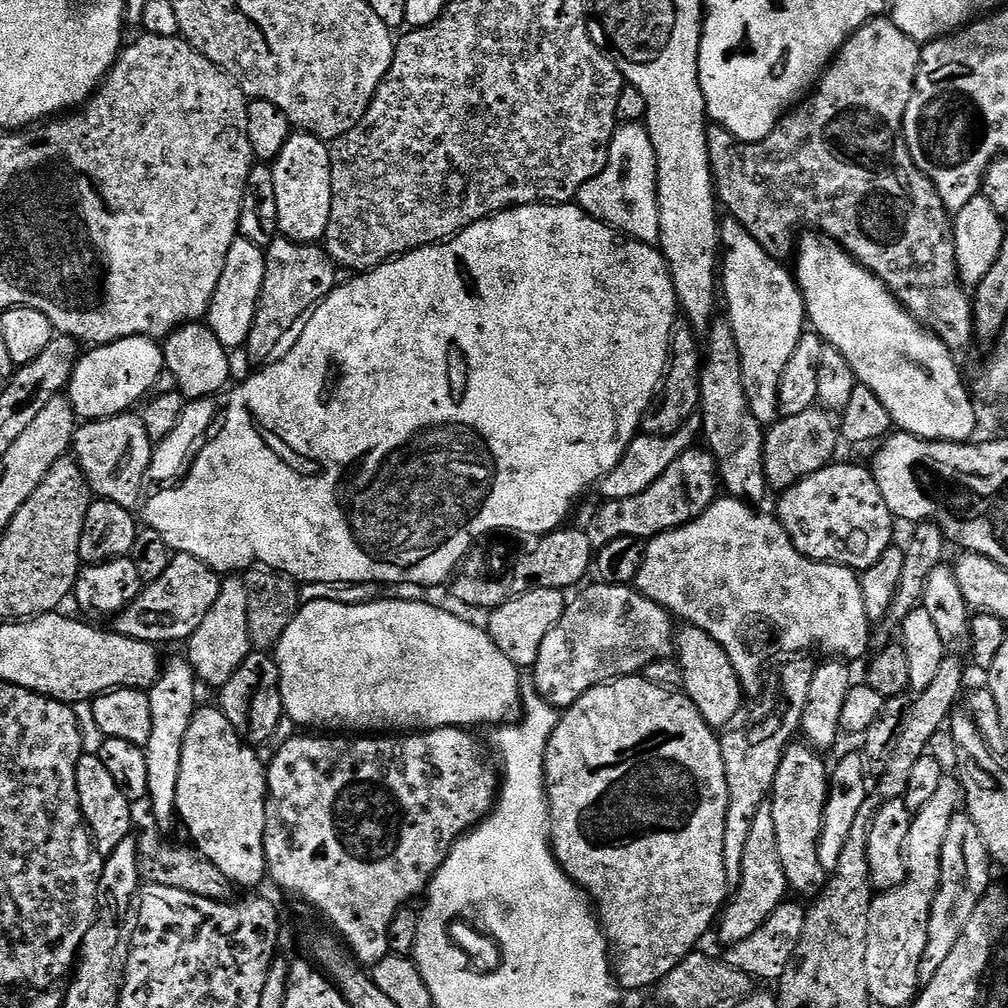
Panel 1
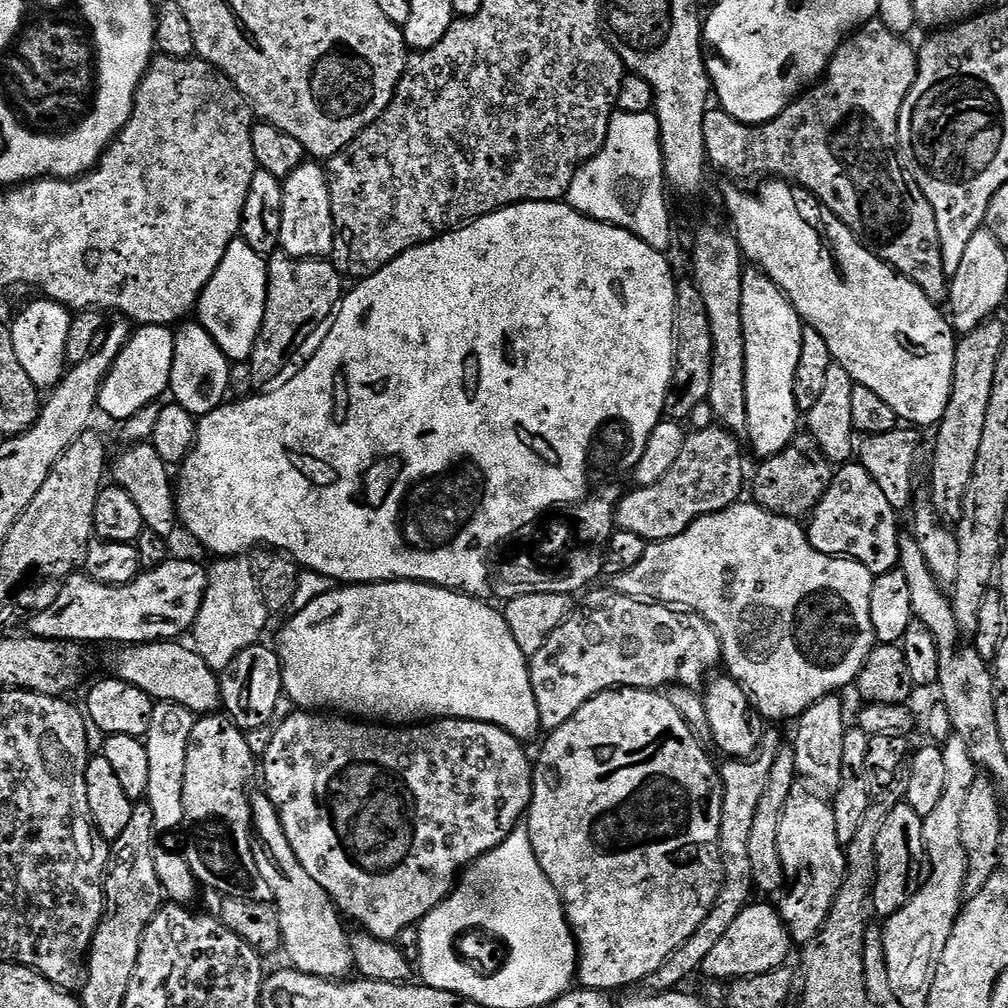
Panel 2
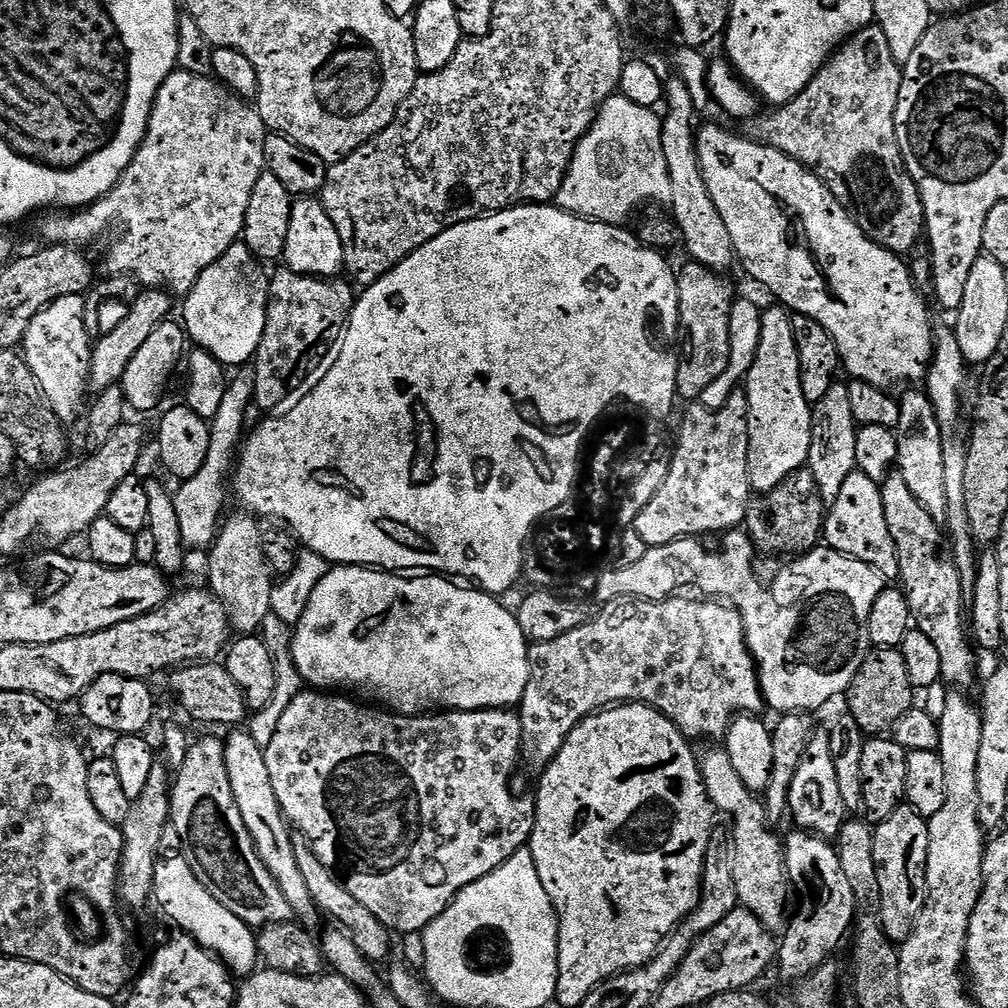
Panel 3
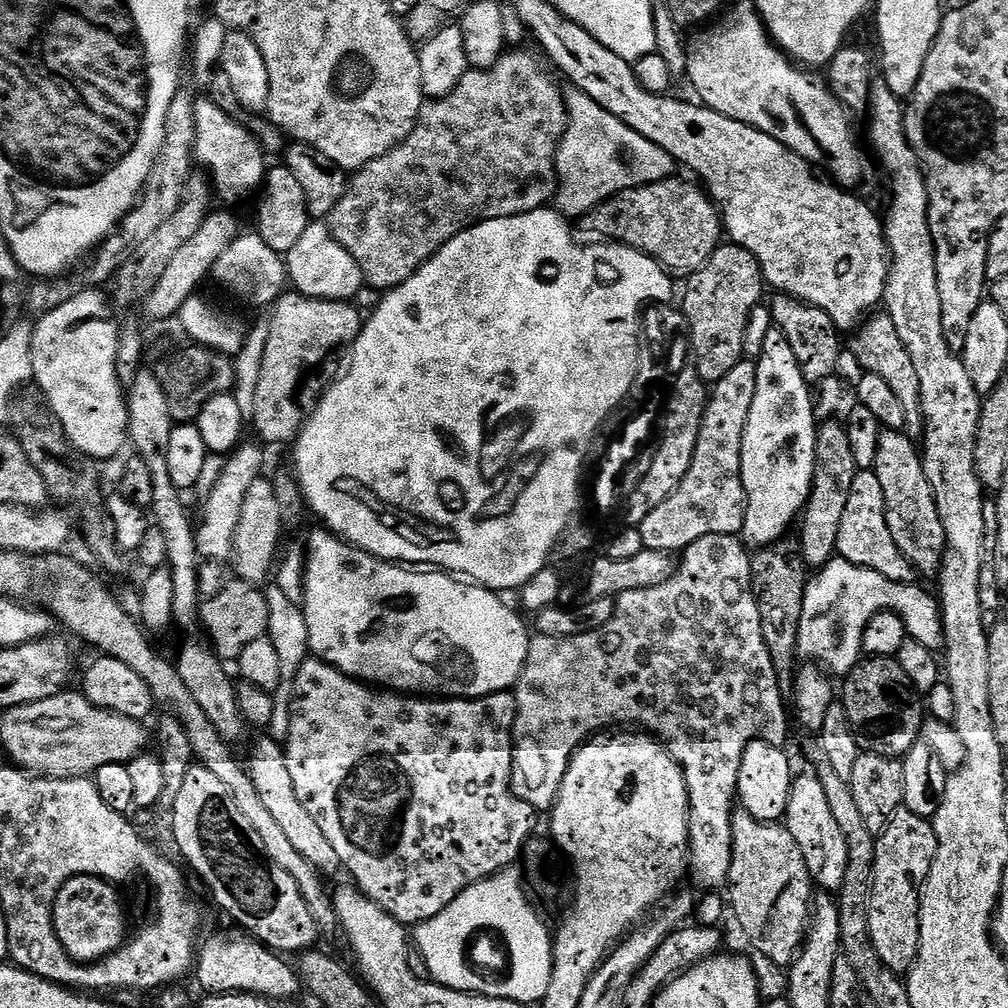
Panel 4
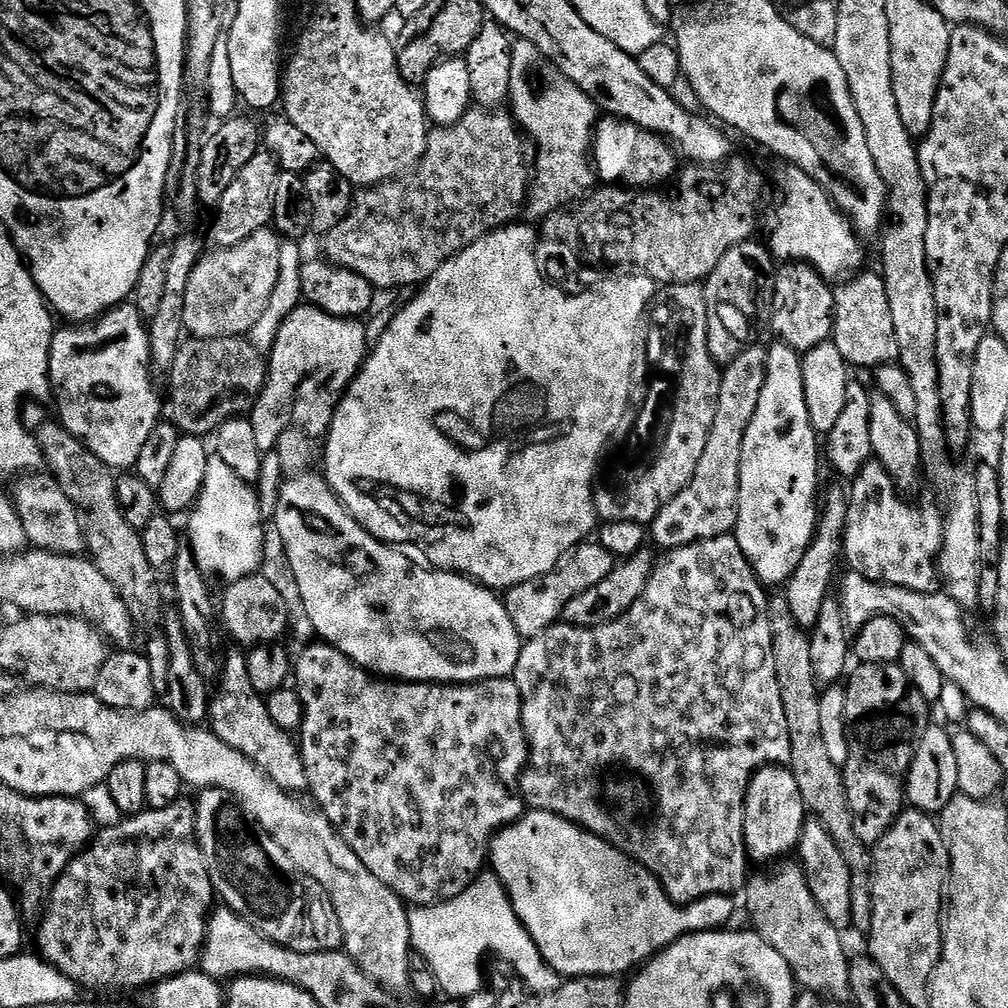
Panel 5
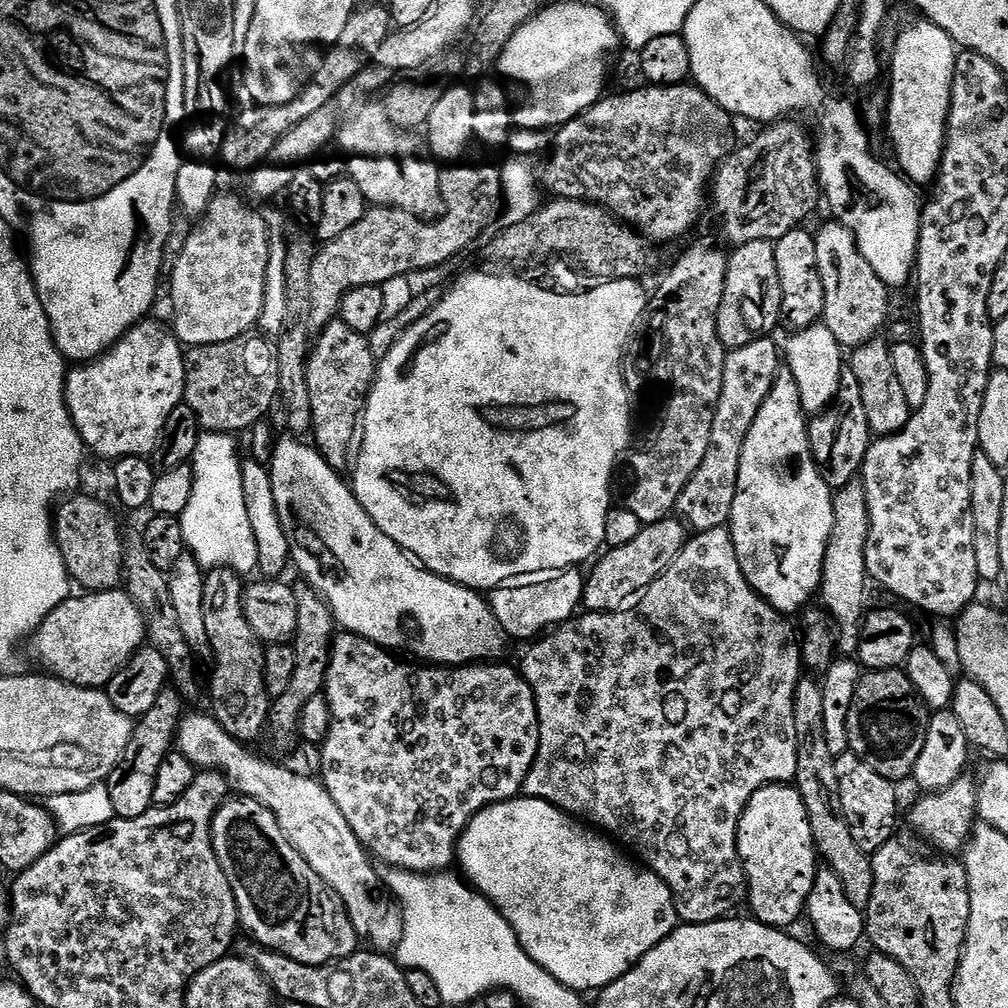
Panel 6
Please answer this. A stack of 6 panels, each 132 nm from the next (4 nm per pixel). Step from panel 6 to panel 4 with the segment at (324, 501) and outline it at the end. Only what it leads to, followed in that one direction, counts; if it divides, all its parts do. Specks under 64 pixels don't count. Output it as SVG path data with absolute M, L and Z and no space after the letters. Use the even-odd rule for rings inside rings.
M316 526L306 537L306 547L302 607L315 659L324 660L354 680L401 694L475 698L509 691L520 679L528 657L530 628L528 632L520 621L521 613L507 608L497 593L443 570L413 570L379 560L323 526Z

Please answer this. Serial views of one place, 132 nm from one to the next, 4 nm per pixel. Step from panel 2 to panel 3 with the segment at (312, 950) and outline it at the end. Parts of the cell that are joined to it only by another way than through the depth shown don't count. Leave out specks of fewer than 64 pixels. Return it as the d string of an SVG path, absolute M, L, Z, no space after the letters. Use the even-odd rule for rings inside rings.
M248 730L229 732L232 733L224 740L226 774L230 774L230 790L234 794L234 802L238 802L238 814L242 814L242 822L246 822L246 830L250 830L250 838L266 870L270 870L274 882L278 882L278 886L286 894L286 900L290 902L295 919L304 928L315 929L315 924L322 919L322 916L310 894L309 887L306 886L305 879L302 878L301 871L298 870L298 861L294 858L292 844L294 832L280 809L278 794L274 794L264 750L255 742Z

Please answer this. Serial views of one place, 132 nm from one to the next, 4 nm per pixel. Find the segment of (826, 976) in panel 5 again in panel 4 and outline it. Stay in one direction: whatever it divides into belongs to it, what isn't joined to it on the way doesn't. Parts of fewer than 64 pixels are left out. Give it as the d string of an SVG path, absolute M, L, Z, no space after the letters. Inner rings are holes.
M741 807L733 811L732 869L726 885L726 900L745 938L770 963L791 966L808 934L814 885L806 858L802 858L798 842L794 842L783 823L759 820Z

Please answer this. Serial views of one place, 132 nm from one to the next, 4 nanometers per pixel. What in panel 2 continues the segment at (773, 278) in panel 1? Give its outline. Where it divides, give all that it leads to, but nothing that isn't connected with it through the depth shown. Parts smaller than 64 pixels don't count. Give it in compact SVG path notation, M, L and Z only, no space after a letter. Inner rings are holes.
M755 266L745 267L744 277L742 278L742 334L746 342L746 422L748 423L746 437L748 436L749 442L752 443L752 452L756 455L756 458L767 458L784 450L788 443L798 435L799 428L796 427L799 424L801 427L802 413L798 402L794 398L794 382L796 381L796 371L798 370L798 354L802 354L802 334L805 327L804 321L796 313L791 302L788 301L788 295L759 268Z

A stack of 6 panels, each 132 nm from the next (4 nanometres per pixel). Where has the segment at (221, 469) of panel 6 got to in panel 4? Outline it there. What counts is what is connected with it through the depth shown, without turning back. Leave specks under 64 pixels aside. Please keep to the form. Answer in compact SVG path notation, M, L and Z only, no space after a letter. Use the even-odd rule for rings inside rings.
M241 443L225 459L224 469L218 482L214 482L214 486L206 494L208 502L204 506L204 521L201 524L199 521L196 528L196 549L205 561L226 560L228 562L233 559L235 530L238 527L238 518L241 515L242 502L245 501L246 490L264 472L263 450L265 449L259 443L256 444Z

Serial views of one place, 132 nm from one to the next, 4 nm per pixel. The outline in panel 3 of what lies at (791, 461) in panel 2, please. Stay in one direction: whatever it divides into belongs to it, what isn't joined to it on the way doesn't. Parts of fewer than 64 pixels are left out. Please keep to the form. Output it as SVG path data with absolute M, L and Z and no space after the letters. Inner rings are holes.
M807 470L791 472L774 490L753 495L748 501L743 527L757 553L768 556L795 558L812 551L821 543L824 534L826 505L814 482L814 474Z

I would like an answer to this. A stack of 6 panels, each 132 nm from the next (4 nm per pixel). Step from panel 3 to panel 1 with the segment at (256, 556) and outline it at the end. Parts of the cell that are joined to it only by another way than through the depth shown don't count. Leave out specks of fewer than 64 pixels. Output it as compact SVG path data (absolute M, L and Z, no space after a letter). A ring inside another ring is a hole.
M228 576L221 581L219 596L210 613L206 614L201 626L186 642L186 657L199 681L221 688L234 670L252 651L249 638L249 594L243 579L238 576Z

